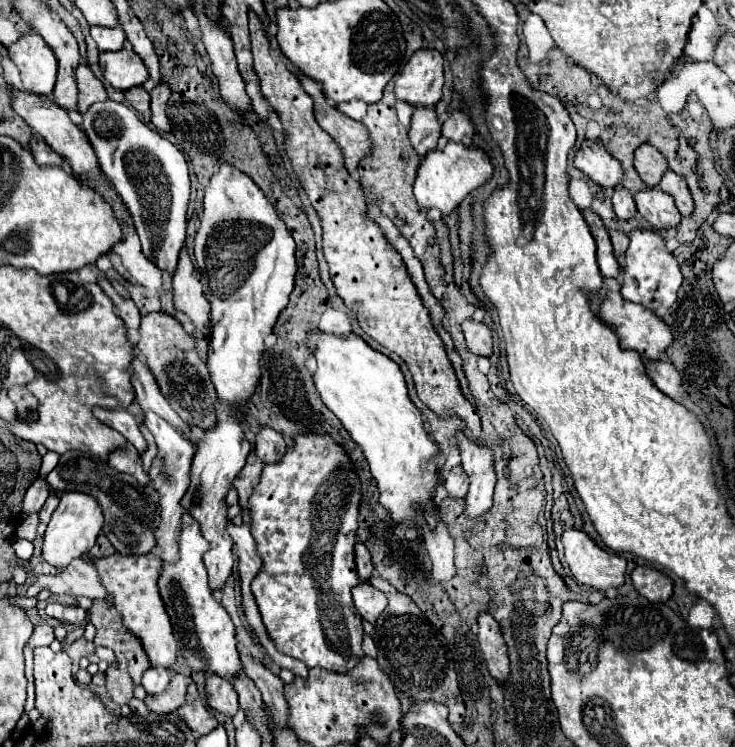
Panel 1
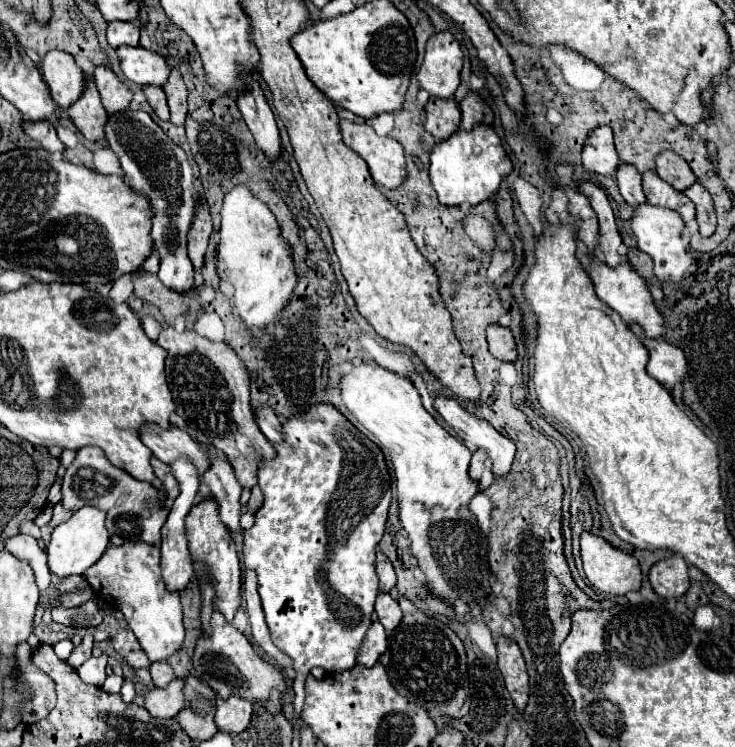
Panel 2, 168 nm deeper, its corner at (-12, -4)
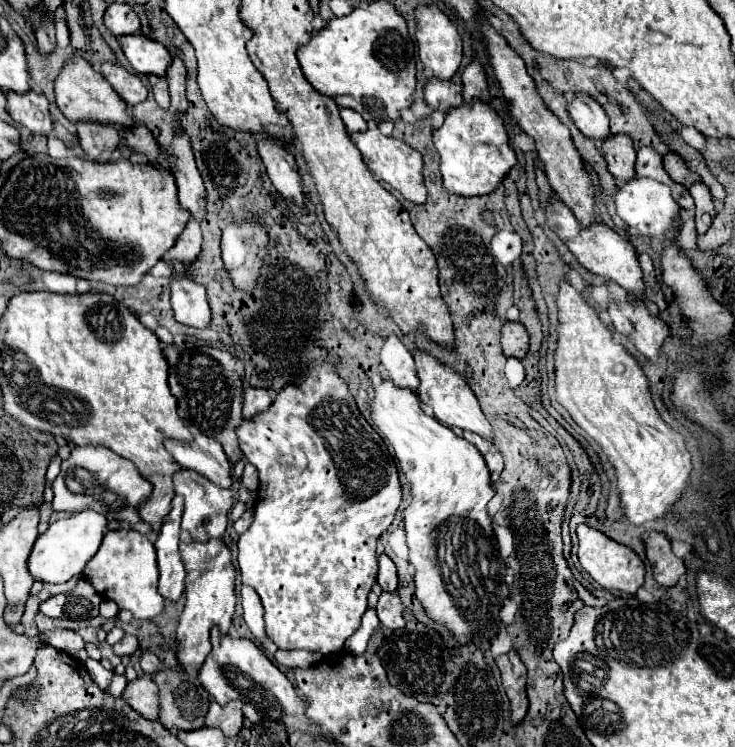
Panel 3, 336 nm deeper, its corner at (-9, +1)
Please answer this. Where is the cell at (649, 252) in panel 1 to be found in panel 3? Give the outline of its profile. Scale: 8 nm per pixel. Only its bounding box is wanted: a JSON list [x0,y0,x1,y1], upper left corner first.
[613,178,681,236]

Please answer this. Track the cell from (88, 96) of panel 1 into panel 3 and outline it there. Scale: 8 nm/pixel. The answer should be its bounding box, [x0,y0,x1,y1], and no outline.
[101,64,149,106]

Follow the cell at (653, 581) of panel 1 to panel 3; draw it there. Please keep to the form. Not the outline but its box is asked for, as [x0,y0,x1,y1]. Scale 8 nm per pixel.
[643,532,685,586]

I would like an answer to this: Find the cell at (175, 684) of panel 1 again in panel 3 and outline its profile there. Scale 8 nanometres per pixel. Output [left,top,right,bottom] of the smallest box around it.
[121,676,159,720]

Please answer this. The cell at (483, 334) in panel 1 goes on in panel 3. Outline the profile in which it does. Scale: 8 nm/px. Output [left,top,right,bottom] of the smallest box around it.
[501,322,529,358]

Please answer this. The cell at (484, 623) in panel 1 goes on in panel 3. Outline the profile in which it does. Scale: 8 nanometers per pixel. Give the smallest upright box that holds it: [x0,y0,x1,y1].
[495,650,529,726]

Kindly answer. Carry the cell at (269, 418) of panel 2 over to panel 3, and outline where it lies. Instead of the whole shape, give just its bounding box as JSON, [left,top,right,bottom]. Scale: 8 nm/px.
[243,386,273,418]

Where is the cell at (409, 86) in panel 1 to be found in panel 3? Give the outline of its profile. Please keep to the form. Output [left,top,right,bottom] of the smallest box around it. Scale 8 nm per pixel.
[415,4,463,80]

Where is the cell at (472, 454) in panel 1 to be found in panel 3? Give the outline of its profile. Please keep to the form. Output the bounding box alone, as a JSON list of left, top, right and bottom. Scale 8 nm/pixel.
[413,348,493,438]

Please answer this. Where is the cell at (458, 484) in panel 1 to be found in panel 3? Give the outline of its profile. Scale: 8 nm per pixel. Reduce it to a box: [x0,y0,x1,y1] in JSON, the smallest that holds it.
[463,430,503,474]

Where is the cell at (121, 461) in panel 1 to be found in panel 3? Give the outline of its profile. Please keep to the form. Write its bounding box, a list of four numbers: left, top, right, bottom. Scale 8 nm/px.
[173,469,233,542]

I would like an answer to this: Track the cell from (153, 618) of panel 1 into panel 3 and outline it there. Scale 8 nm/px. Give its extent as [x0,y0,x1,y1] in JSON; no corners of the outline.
[83,530,163,620]

